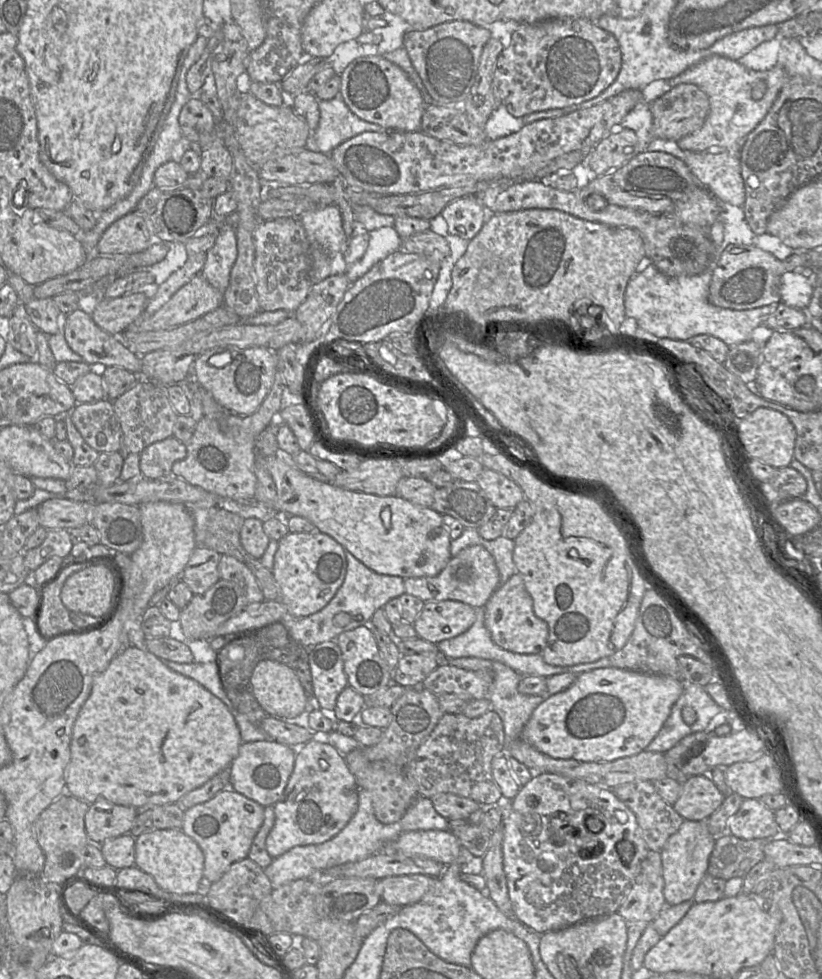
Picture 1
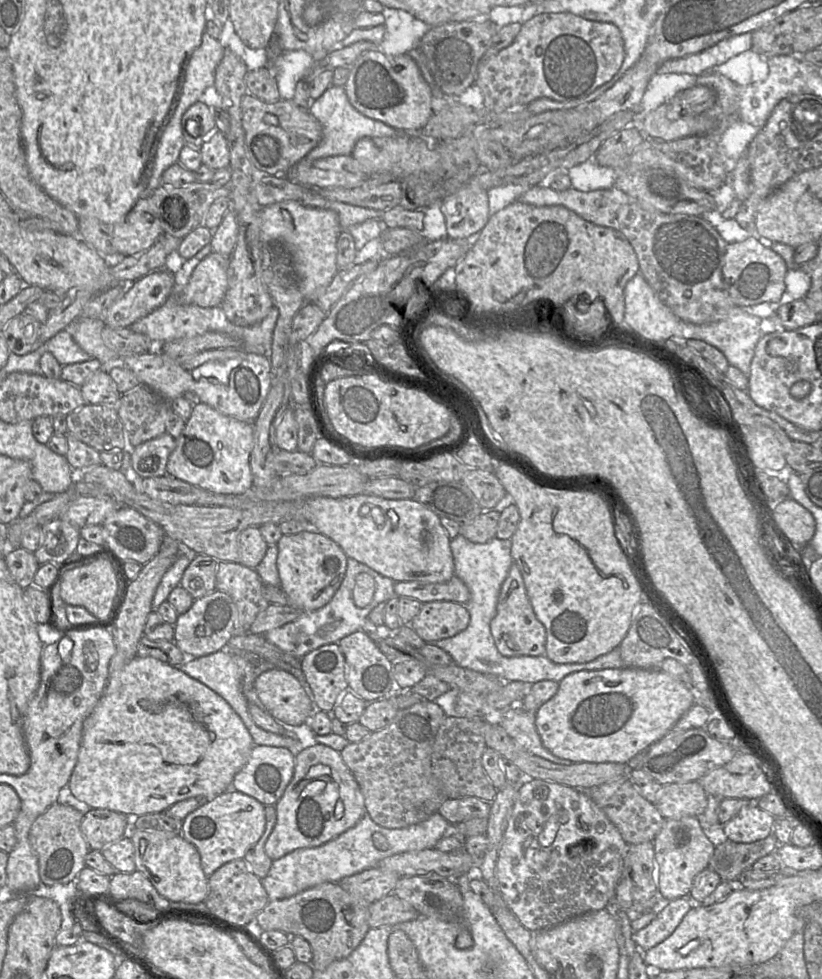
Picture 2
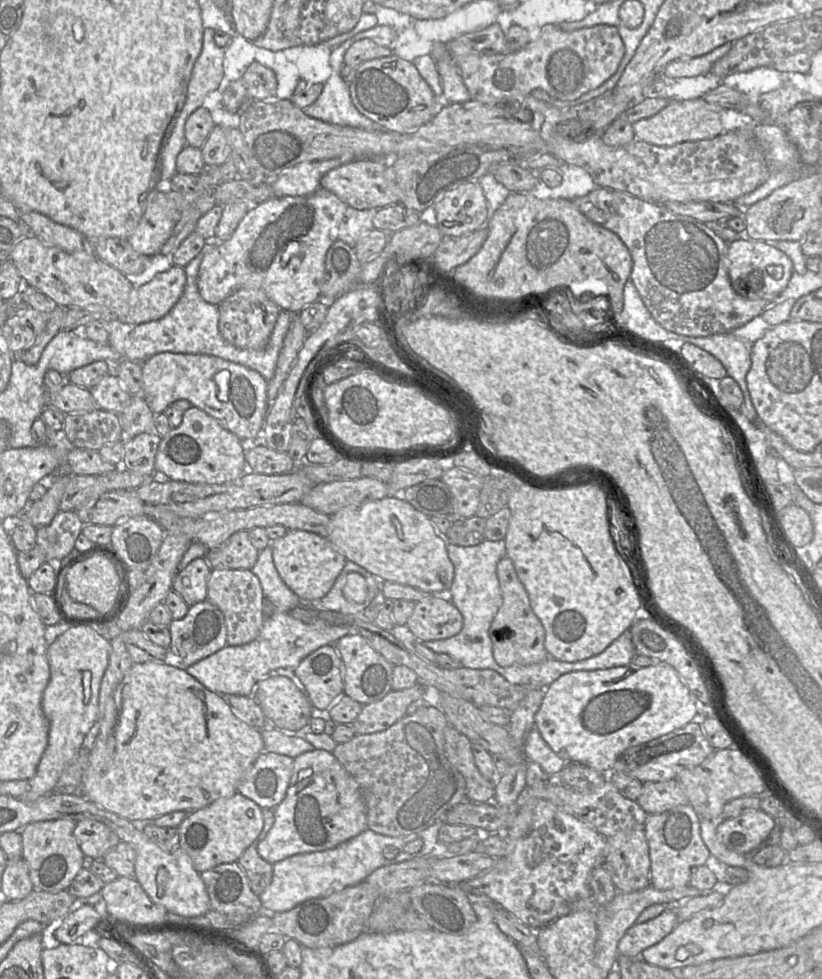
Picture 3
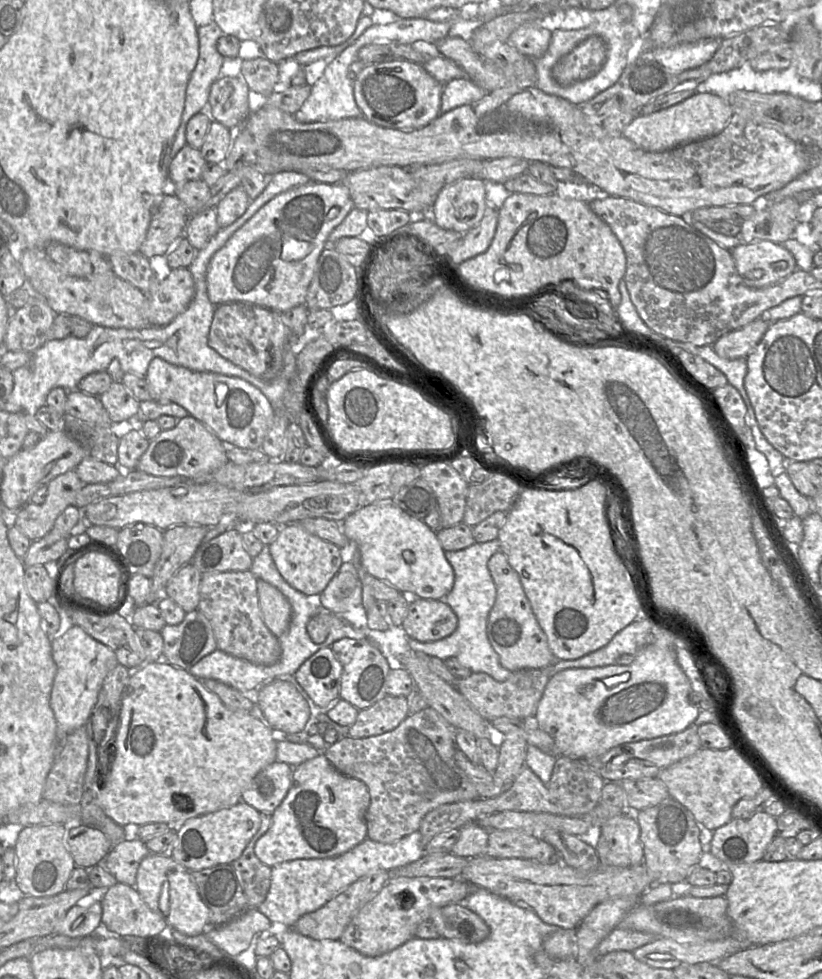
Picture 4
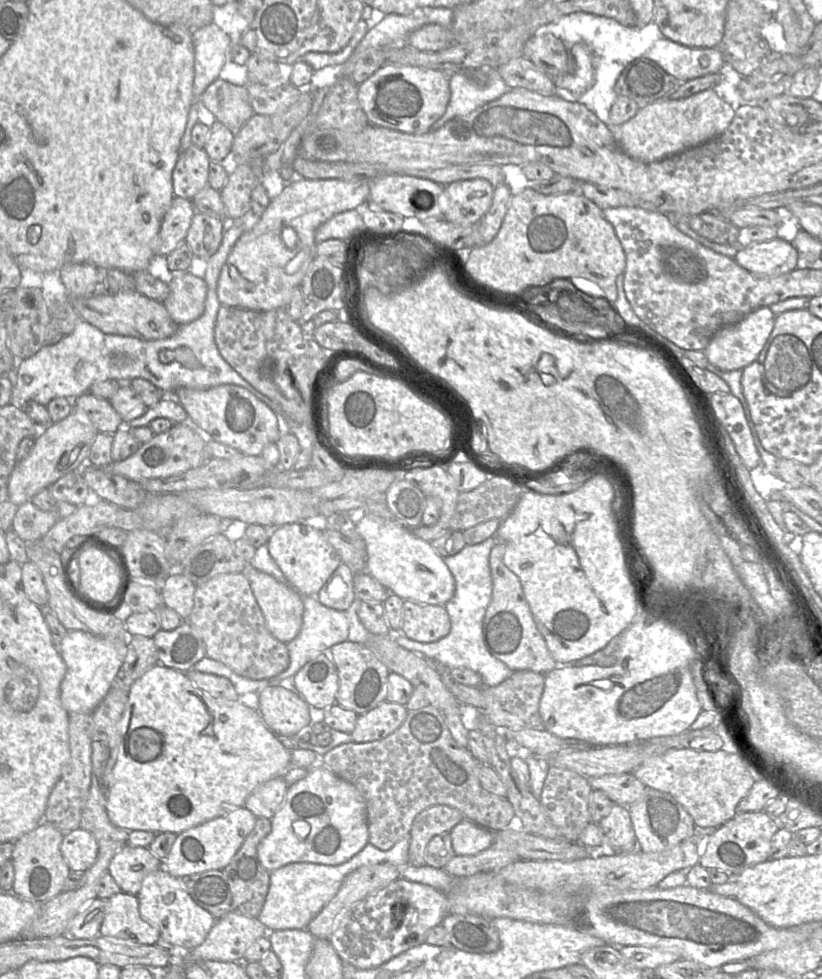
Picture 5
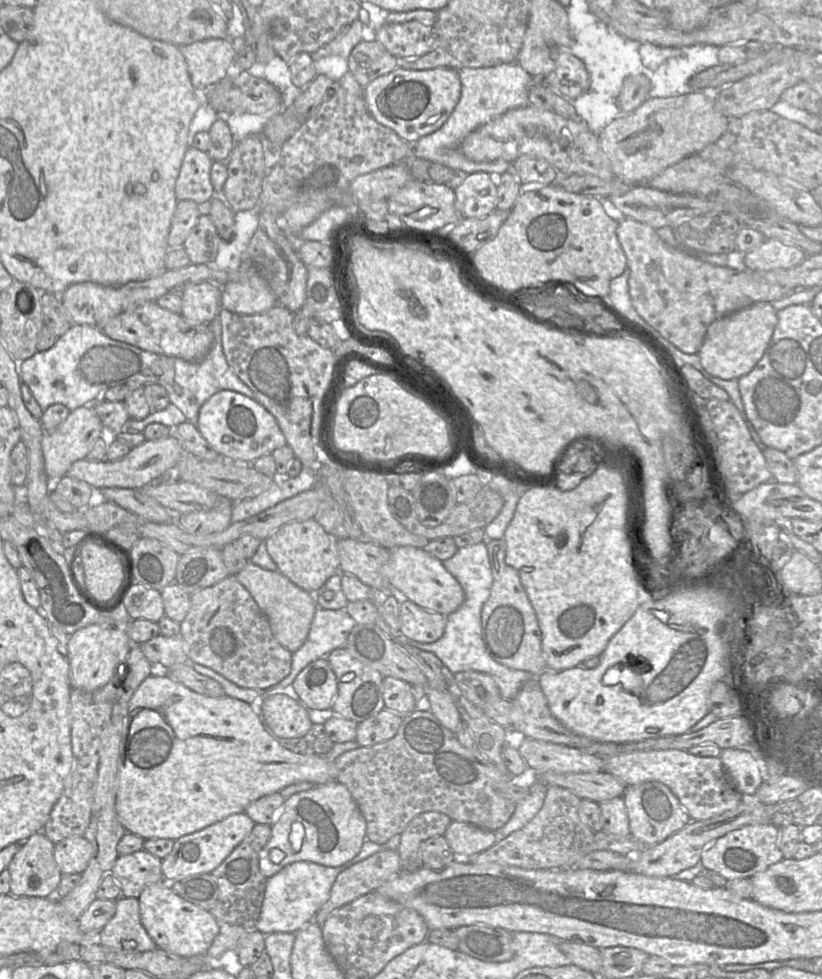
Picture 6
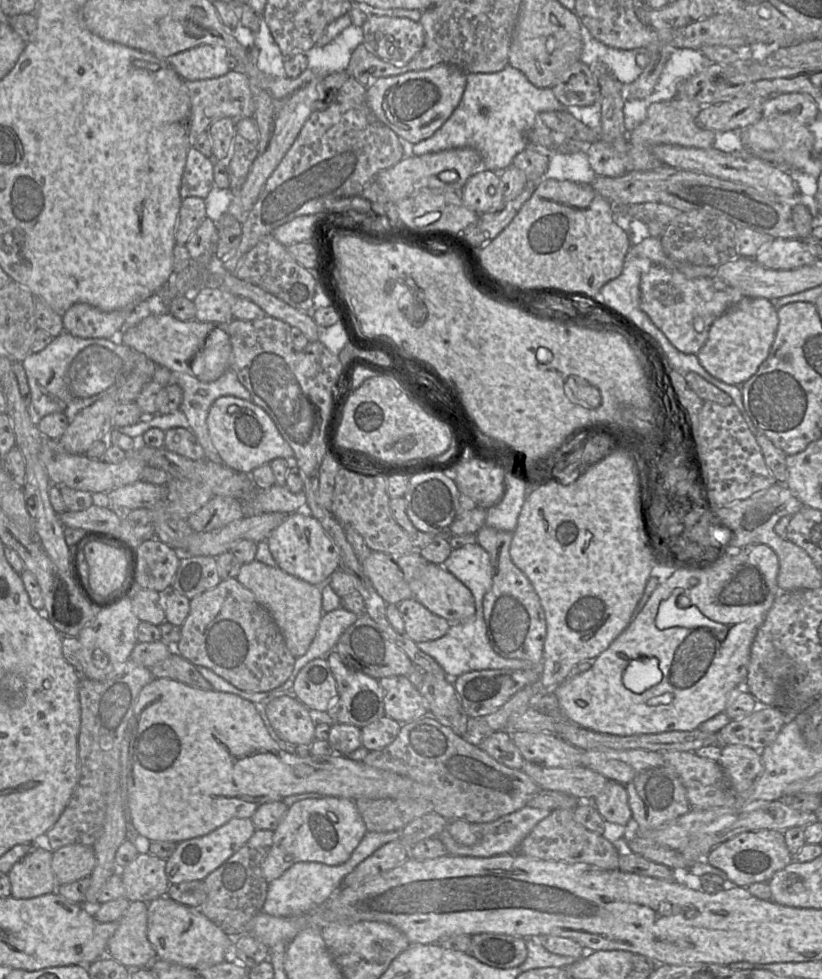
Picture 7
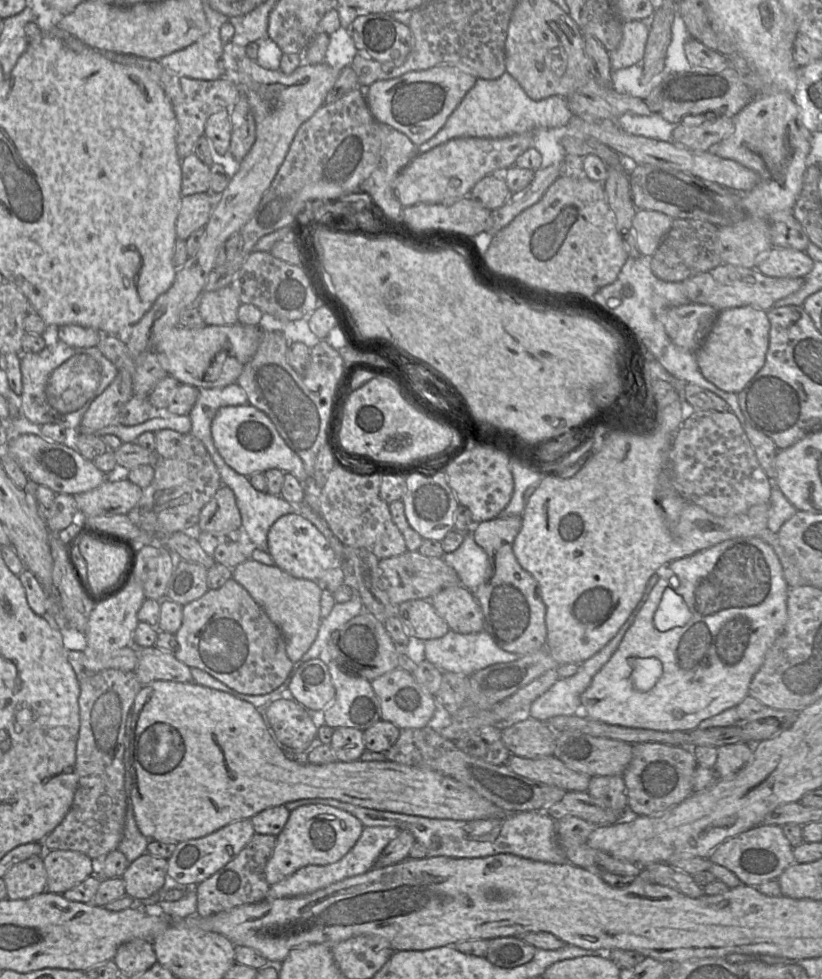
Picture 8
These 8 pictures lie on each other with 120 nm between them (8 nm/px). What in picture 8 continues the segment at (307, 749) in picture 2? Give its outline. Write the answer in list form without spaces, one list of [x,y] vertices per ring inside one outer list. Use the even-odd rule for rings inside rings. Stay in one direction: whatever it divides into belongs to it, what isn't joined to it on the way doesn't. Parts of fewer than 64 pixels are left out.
[[[307,804],[290,812],[283,830],[276,836],[276,844],[265,867],[269,885],[287,878],[307,865],[327,865],[340,860],[355,845],[364,825],[352,814],[323,804]]]

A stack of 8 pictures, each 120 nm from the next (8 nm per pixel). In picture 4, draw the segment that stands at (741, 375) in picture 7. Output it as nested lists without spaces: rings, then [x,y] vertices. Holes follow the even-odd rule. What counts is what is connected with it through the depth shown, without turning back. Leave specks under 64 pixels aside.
[[[765,314],[741,328],[724,334],[712,344],[712,348],[724,359],[746,358],[760,342],[769,324]]]

